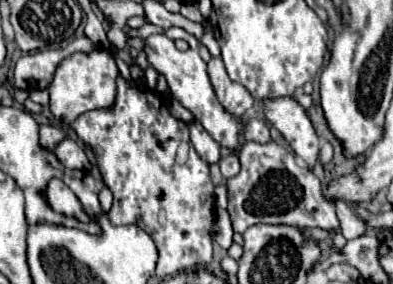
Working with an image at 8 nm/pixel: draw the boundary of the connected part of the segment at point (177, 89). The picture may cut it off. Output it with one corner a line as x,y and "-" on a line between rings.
151,35
145,41
145,51
147,51
147,59
149,63
165,75
171,95
183,105
187,107
193,117
205,127
205,131
221,145
227,147
231,151
235,151
239,147
239,135
243,133
243,121
233,117
231,113
227,113
227,109
223,109
223,105
219,105
213,85
209,81
207,75
207,63
199,57
199,53
195,49
187,49
187,51
179,51
175,47
175,43
167,37
167,35

